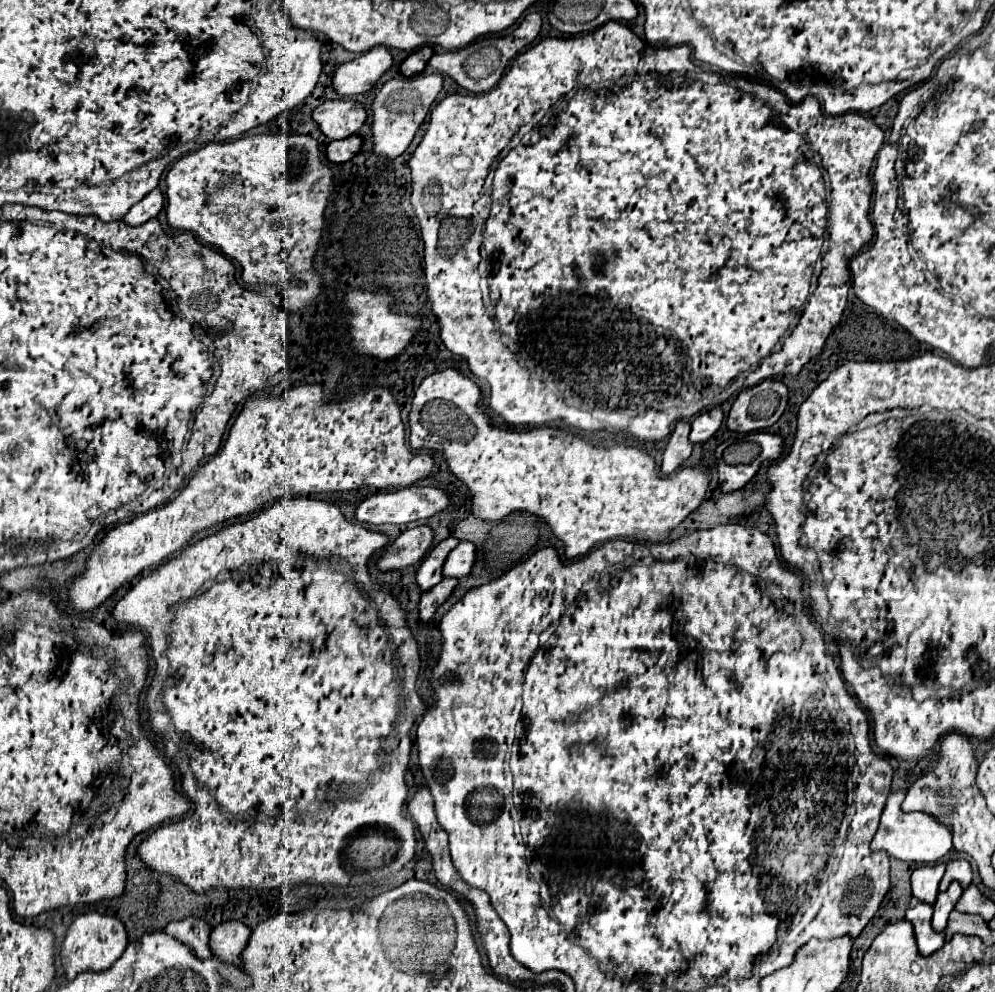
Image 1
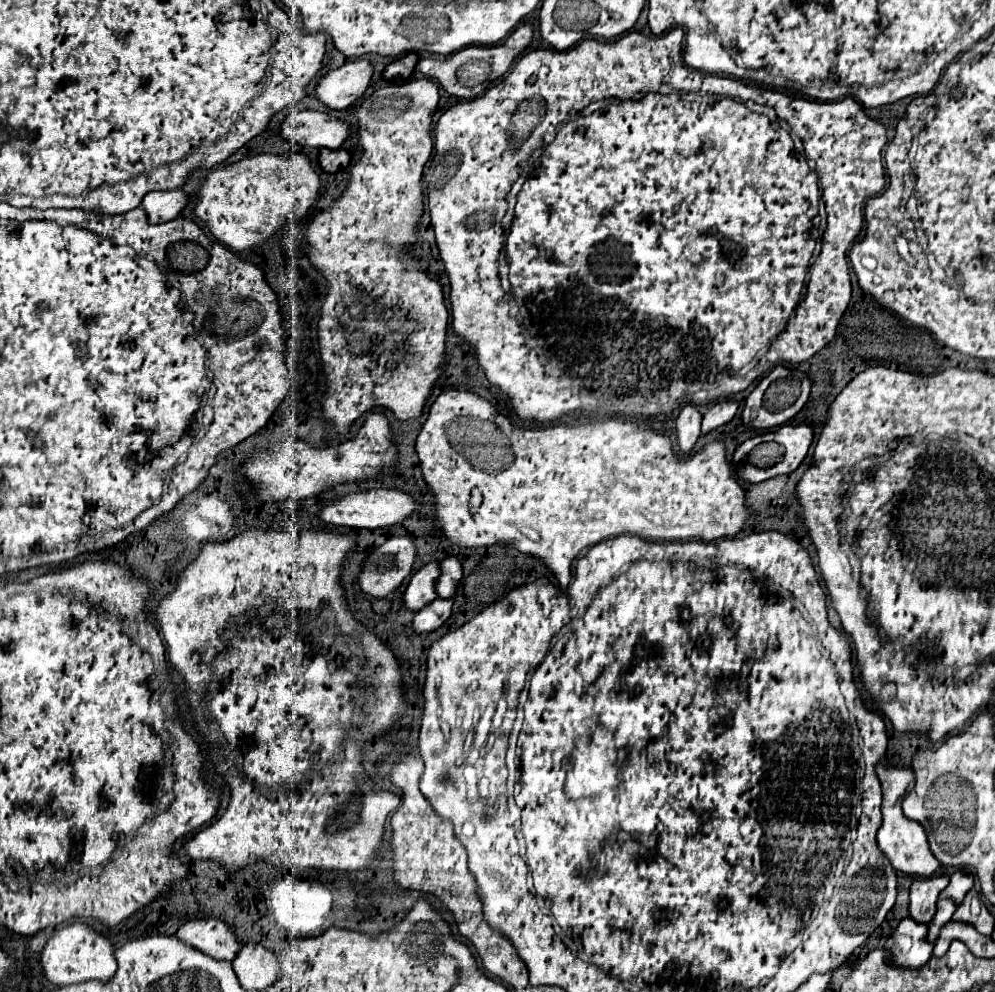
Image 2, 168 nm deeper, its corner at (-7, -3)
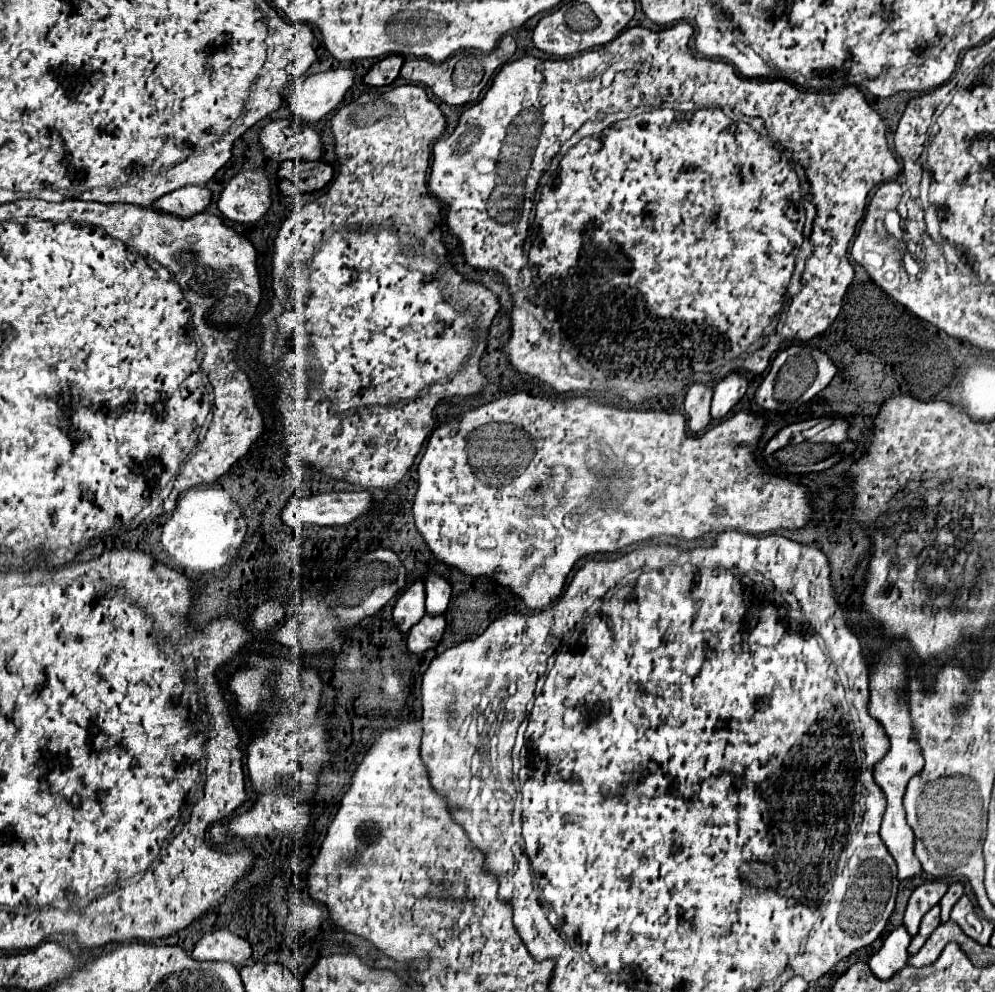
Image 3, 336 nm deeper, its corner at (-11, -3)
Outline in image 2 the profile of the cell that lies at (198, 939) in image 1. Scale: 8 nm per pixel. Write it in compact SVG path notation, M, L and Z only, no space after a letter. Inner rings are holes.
M220 919L190 921L178 929L176 937L218 961L234 961L240 949L234 929Z

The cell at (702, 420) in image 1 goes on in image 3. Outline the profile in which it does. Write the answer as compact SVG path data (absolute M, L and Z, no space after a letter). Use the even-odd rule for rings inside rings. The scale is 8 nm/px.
M730 373L730 377L724 377L714 387L714 399L710 409L712 419L724 419L728 411L744 397L746 389L748 389L748 381L740 373Z

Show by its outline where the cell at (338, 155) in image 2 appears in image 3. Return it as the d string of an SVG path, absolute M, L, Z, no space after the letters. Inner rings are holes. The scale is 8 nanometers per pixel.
M286 161L280 165L280 191L284 195L292 195L296 191L316 191L322 189L334 175L334 165L322 161Z

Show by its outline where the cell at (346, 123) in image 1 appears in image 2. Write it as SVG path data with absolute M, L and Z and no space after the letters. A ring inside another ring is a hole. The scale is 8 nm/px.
M300 111L282 123L282 135L294 145L338 149L348 137L348 127L324 111Z

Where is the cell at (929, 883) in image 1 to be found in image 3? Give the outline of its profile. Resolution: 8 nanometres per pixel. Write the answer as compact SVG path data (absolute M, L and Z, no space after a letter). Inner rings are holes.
M930 881L930 883L924 883L924 885L914 889L914 893L910 895L910 901L908 901L906 915L904 915L904 925L906 925L906 929L910 929L912 935L918 933L922 917L936 903L940 903L940 899L944 897L946 889L948 889L946 881Z

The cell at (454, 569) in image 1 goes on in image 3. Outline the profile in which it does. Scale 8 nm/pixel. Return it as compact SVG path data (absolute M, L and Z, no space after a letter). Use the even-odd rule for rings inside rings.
M428 573L424 577L424 585L426 585L426 613L428 615L444 613L452 597L452 585L448 583L448 579L438 573Z

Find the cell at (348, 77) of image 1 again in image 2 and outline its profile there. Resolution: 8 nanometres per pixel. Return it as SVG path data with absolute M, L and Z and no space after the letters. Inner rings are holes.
M358 59L348 61L338 69L324 73L316 83L316 99L324 103L324 107L342 111L352 105L356 99L364 95L372 79L370 61Z

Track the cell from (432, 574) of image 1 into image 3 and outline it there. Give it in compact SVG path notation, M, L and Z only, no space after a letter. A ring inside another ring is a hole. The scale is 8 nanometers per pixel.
M418 579L412 587L408 587L394 605L394 623L400 631L408 631L412 625L416 625L426 615L426 593L424 593L424 581Z

